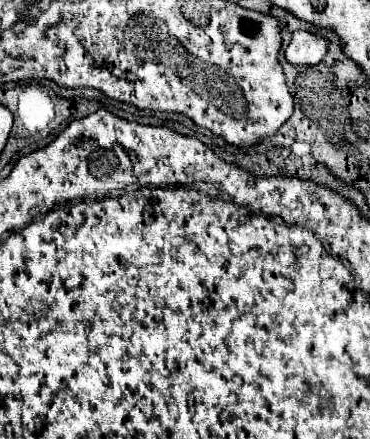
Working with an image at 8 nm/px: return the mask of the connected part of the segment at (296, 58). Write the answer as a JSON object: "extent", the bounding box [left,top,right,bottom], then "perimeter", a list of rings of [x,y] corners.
{"extent":[286,31,328,65],"perimeter":[[[294,31],[290,45],[286,47],[286,61],[292,65],[316,65],[324,59],[328,41],[308,31]]]}

